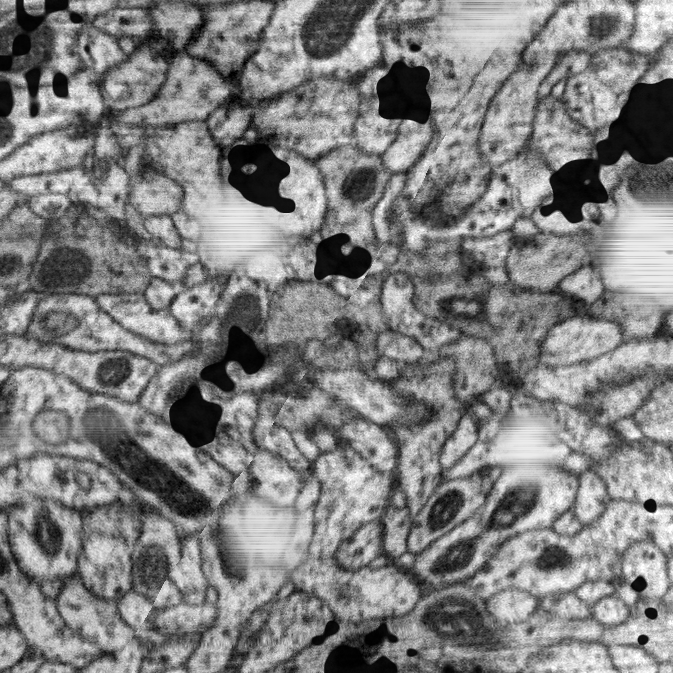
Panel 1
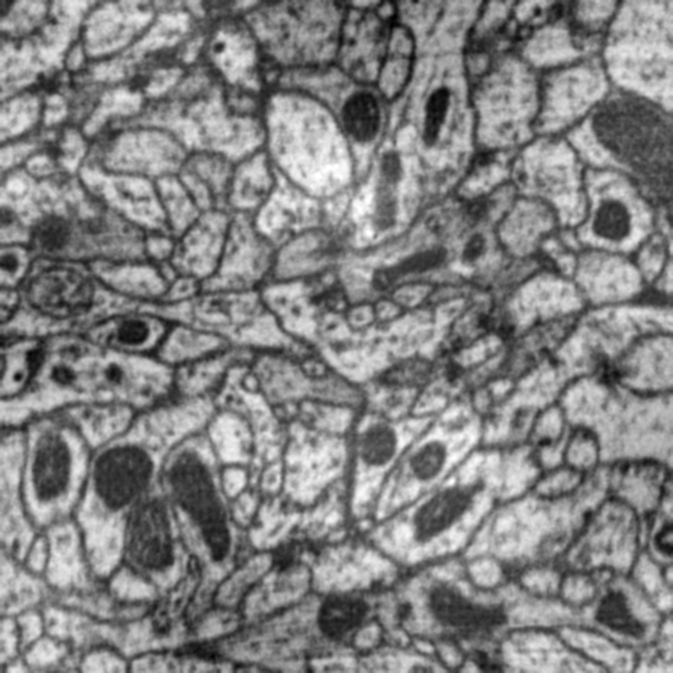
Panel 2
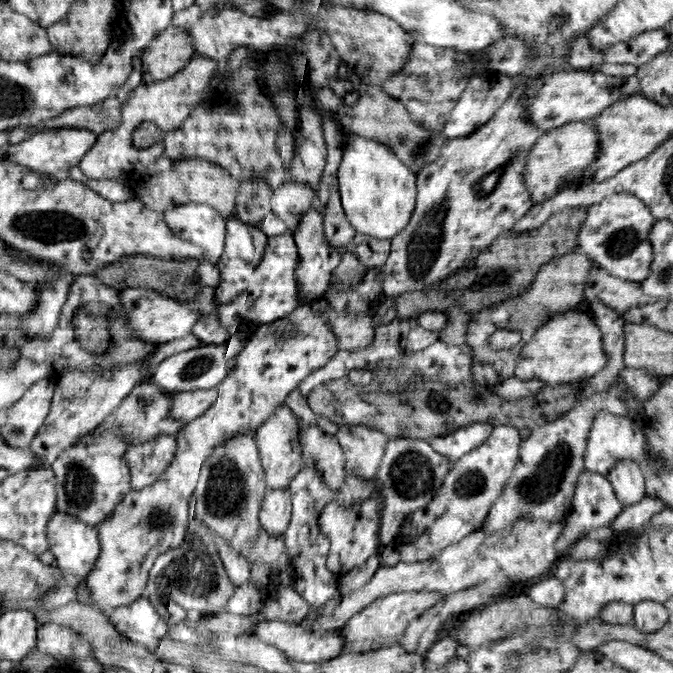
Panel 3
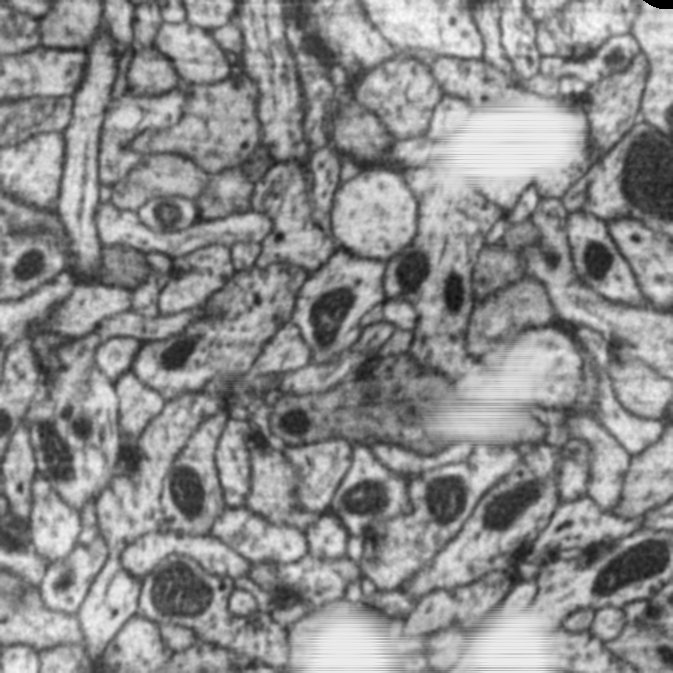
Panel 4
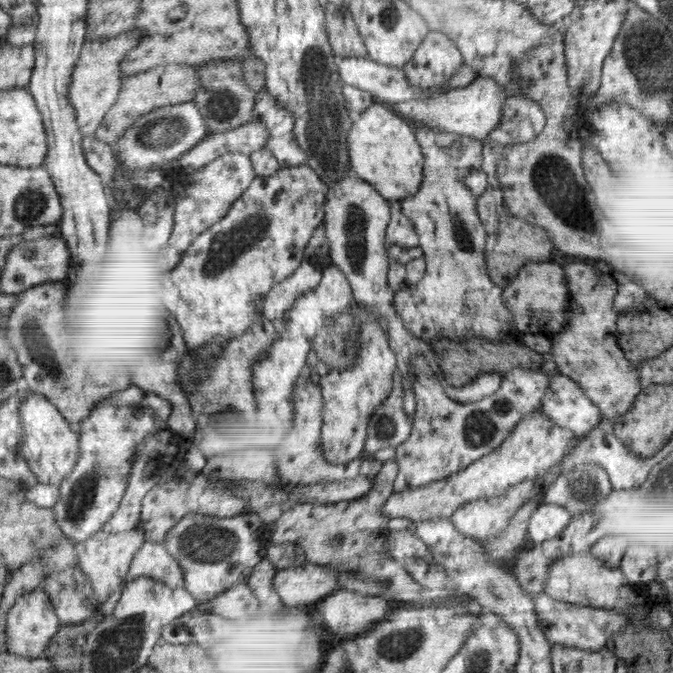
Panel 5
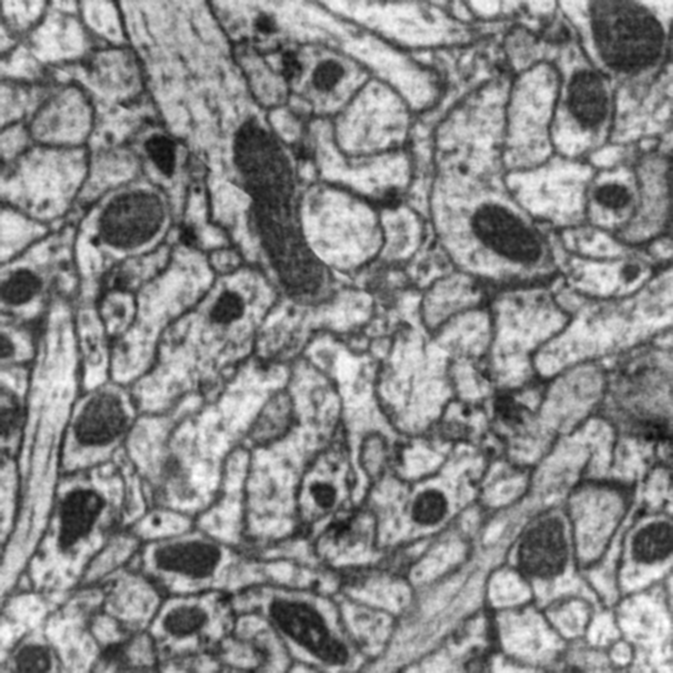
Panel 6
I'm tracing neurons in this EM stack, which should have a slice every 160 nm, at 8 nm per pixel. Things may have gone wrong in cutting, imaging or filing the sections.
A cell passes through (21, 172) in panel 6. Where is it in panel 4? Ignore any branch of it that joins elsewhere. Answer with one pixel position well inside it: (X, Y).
(129, 116)

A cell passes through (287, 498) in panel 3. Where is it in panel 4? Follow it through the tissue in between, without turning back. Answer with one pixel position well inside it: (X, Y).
(248, 535)

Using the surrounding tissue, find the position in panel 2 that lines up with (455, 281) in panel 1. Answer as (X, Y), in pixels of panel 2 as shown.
(446, 241)

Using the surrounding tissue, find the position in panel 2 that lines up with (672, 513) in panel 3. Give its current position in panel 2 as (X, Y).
(625, 467)

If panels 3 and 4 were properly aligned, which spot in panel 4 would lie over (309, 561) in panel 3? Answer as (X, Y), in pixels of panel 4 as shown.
(283, 565)

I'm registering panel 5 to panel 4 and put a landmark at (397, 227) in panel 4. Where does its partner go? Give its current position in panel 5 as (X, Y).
(389, 156)

